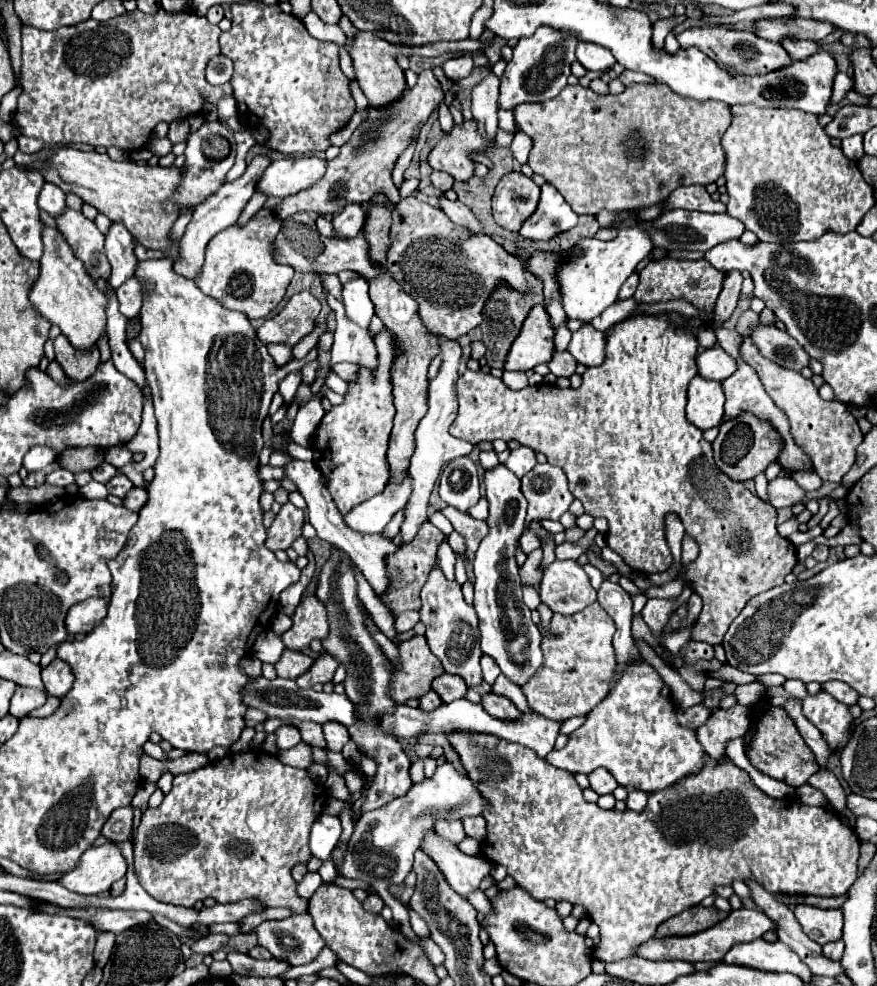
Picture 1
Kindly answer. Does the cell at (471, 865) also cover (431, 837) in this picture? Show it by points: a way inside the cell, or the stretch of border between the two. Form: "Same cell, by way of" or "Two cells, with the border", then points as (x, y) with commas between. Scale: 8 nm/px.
Same cell, by way of (450, 857)

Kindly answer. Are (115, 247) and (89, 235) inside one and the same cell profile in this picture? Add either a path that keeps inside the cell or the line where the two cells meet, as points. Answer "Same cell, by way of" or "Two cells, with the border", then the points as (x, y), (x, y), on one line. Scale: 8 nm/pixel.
Two cells, with the border (105, 235), (105, 253), (107, 259), (109, 260), (109, 263), (111, 264), (111, 274), (109, 279)

